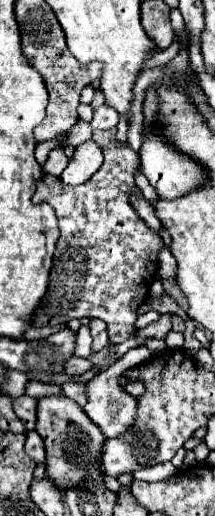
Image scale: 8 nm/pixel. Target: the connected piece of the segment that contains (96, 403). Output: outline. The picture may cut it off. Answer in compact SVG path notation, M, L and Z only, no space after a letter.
M140 346L127 351L127 355L123 355L119 361L115 361L113 365L109 365L105 371L101 371L99 375L95 375L89 383L87 383L87 403L83 407L83 411L87 413L87 417L99 425L99 429L105 433L105 437L117 437L121 433L125 433L125 429L129 425L133 425L133 417L135 417L135 409L137 409L137 399L123 393L123 387L119 385L119 375L127 368L139 365L151 357L151 352L146 346Z

